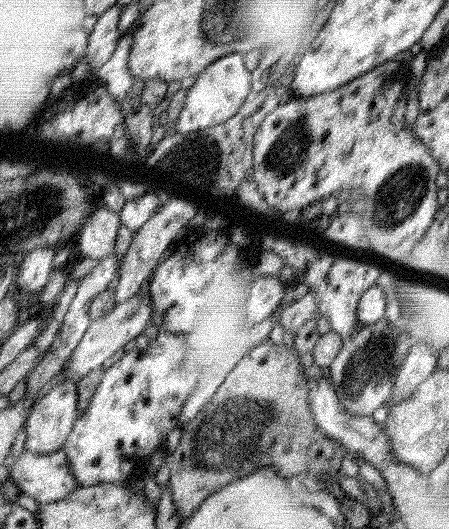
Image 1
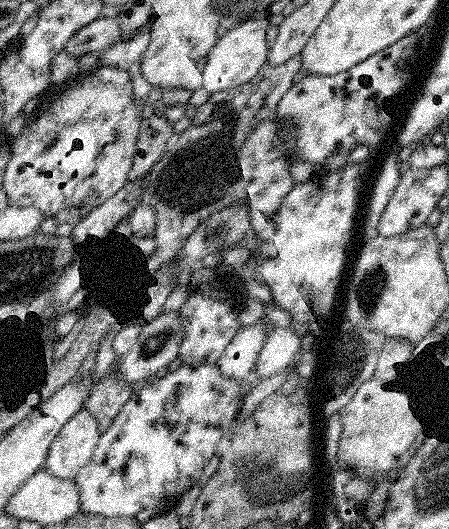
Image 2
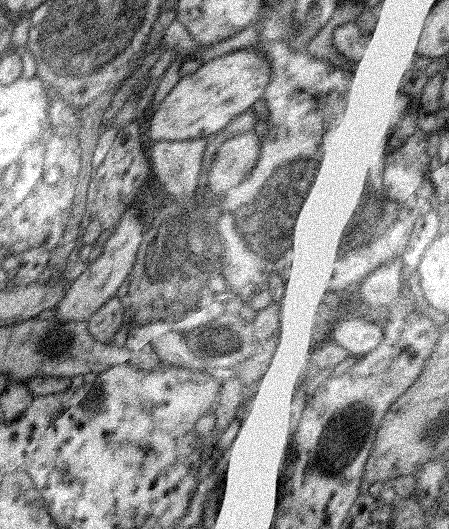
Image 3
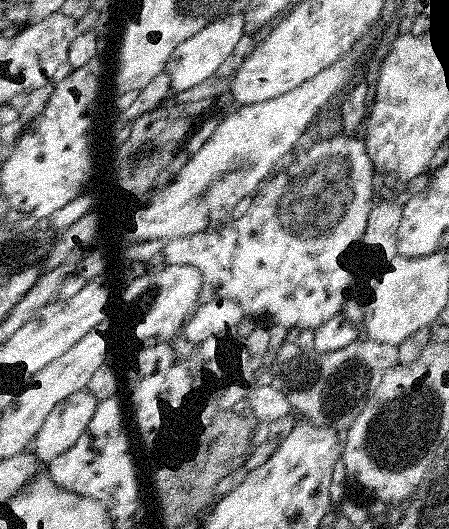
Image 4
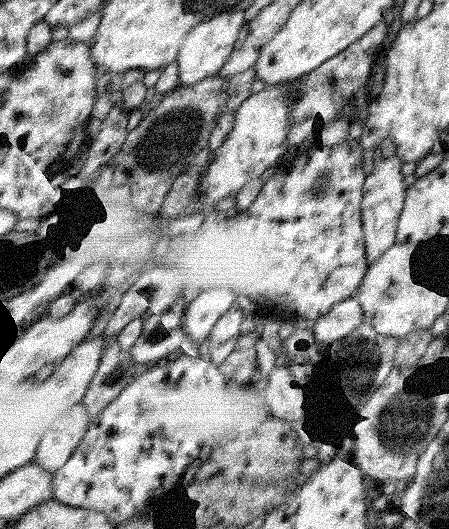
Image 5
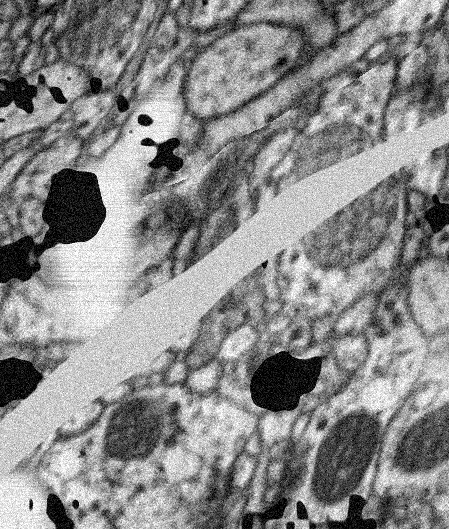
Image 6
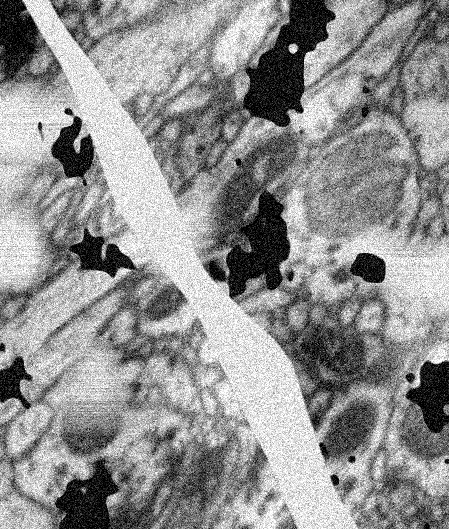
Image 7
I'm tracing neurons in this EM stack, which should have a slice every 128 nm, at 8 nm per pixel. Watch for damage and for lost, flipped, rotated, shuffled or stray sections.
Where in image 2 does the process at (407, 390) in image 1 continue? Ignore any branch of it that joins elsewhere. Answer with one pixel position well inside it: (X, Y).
(396, 354)

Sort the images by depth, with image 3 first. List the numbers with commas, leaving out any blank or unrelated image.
3, 6, 7, 4, 5, 2, 1

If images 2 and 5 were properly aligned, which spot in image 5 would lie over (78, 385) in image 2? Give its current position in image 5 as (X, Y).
(69, 380)

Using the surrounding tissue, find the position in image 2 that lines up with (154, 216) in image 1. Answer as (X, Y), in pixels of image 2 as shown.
(160, 259)

